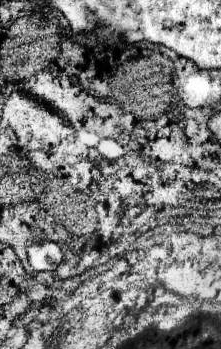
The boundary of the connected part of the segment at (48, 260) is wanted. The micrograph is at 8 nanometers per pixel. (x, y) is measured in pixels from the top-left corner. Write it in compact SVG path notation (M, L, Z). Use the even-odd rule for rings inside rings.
M28 243L28 261L34 271L54 271L62 261L62 251L56 243Z

